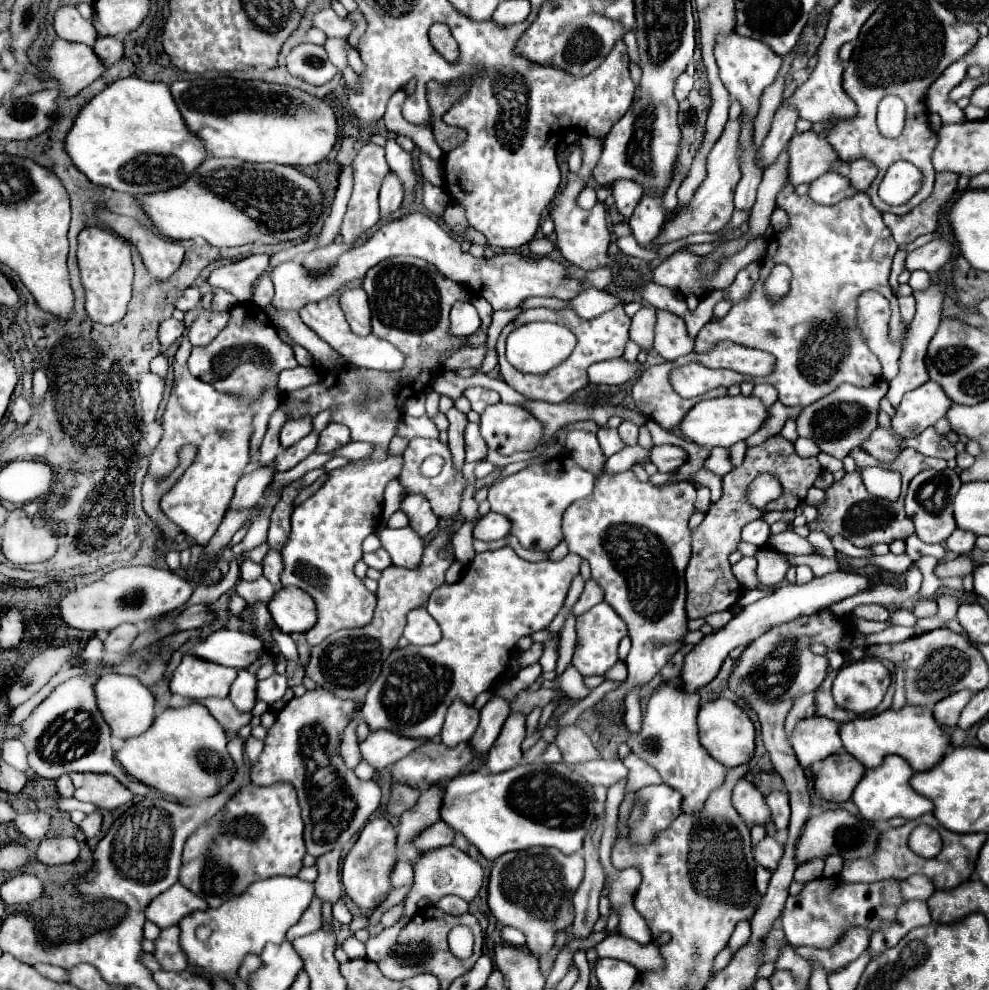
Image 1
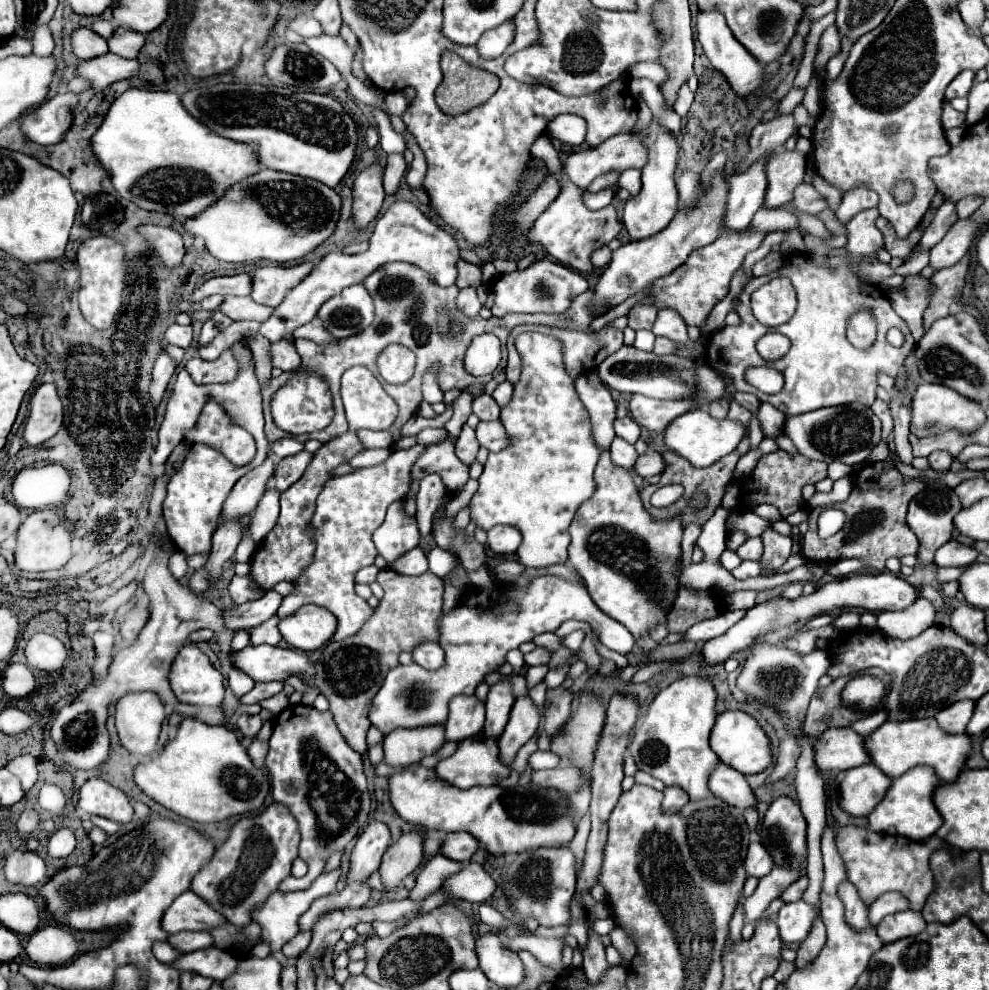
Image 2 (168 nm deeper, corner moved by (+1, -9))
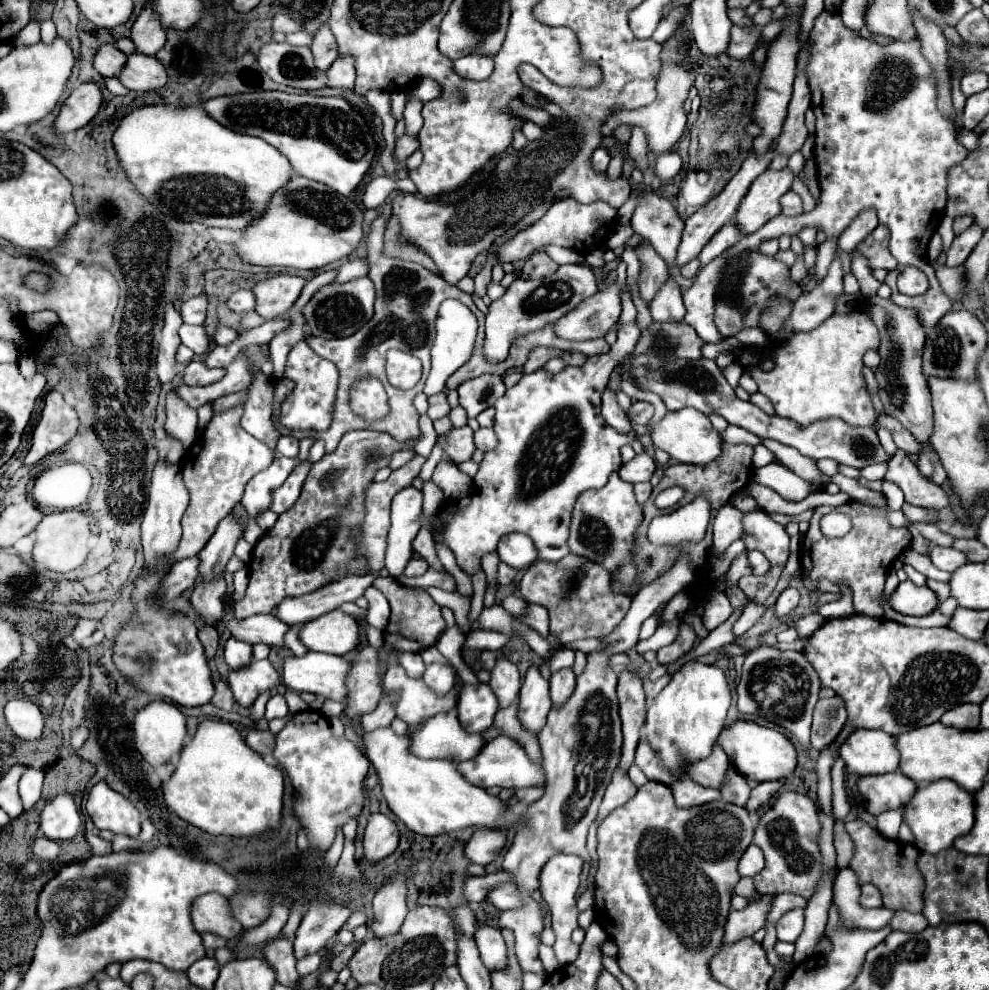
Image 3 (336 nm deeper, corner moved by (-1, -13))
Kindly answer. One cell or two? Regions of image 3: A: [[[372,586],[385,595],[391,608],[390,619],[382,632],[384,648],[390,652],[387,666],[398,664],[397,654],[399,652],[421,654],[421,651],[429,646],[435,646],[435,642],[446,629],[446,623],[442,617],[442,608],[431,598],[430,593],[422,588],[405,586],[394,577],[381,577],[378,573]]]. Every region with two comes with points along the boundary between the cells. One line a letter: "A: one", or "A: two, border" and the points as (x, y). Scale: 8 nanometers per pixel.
A: one

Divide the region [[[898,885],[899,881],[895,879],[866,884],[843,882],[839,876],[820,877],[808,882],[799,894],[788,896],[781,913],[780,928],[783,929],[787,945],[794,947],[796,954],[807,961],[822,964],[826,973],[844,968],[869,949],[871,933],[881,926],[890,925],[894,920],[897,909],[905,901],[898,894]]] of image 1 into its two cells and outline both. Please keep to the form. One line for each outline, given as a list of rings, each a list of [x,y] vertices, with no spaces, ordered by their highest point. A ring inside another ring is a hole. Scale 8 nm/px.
[[[839,876],[820,877],[804,885],[799,894],[789,895],[781,913],[781,925],[787,945],[792,947],[830,948],[850,927],[868,928],[871,933],[881,926],[890,925],[897,909],[905,901],[898,894],[899,881],[849,883]]]
[[[856,926],[846,930],[840,940],[830,948],[815,949],[814,947],[794,947],[798,956],[807,961],[816,961],[823,965],[826,973],[844,968],[845,965],[857,960],[862,952],[869,949],[871,931],[868,928]]]

